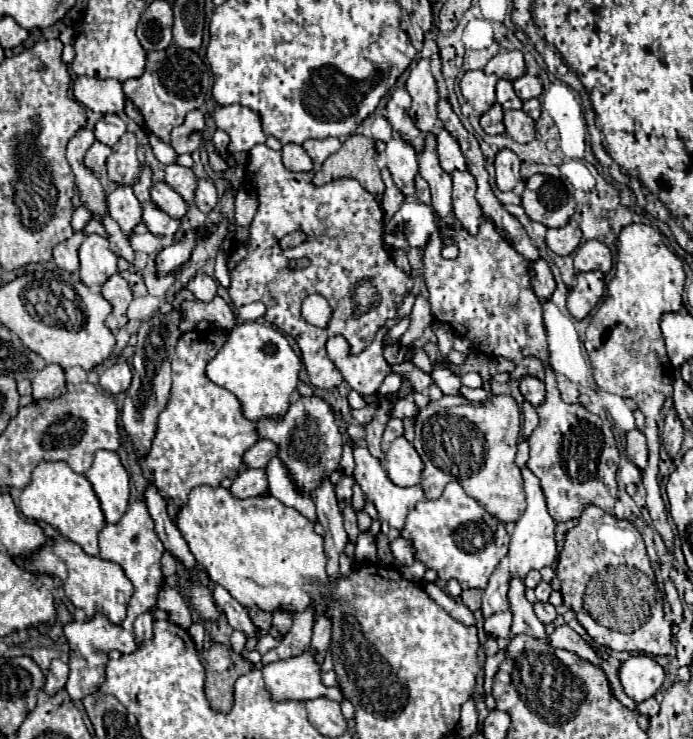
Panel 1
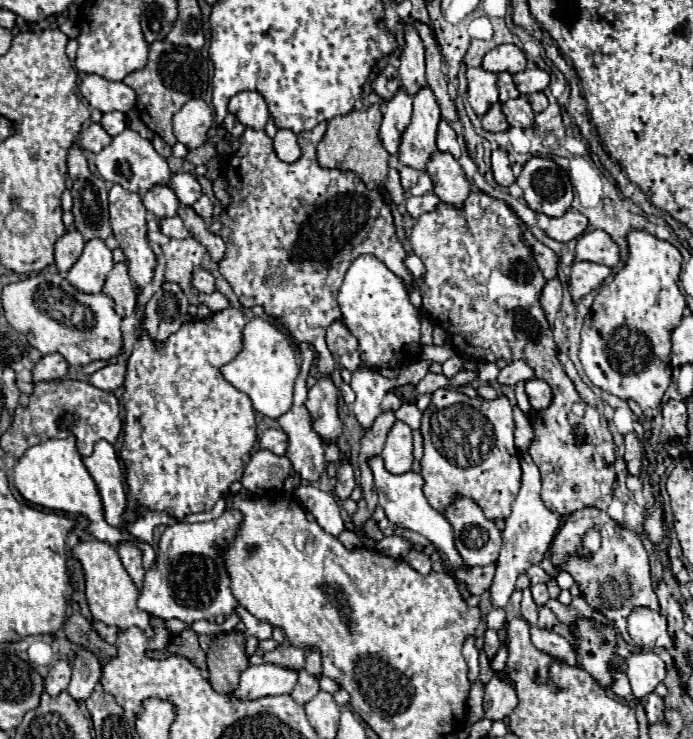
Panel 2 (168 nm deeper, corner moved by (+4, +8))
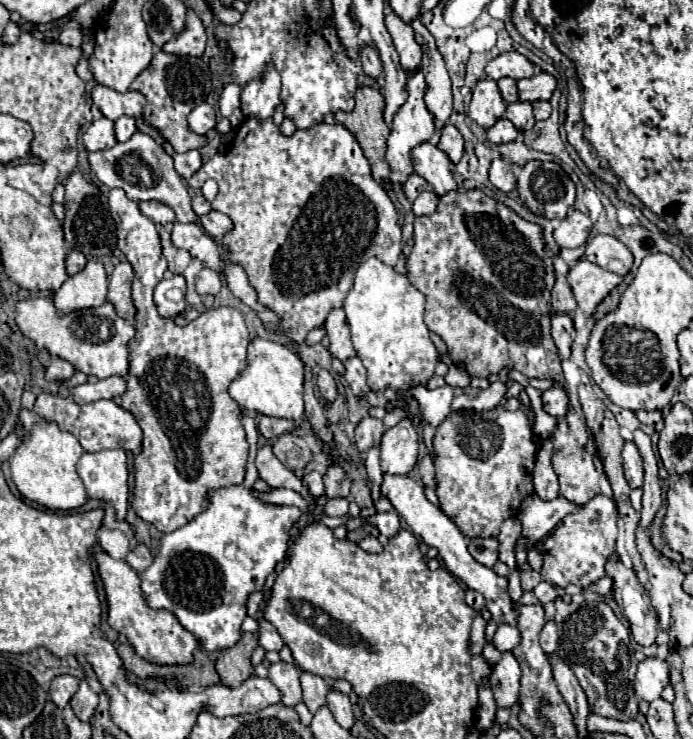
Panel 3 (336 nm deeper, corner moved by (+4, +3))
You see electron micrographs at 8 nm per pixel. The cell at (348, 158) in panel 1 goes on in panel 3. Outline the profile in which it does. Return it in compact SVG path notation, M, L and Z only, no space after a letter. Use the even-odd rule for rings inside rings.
M362 85L362 87L356 89L354 99L356 99L356 107L352 111L336 111L336 121L342 123L344 127L348 127L356 135L366 159L372 165L372 177L378 183L386 183L388 177L390 177L390 167L388 167L388 163L384 159L384 151L386 151L386 139L390 135L390 127L386 125L384 115L382 115L384 113L384 97L382 97L380 89Z

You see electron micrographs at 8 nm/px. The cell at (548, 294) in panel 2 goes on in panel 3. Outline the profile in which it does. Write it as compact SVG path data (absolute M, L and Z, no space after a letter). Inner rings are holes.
M552 315L552 339L558 349L558 357L564 361L570 357L570 347L572 347L572 337L574 337L574 323L566 315Z

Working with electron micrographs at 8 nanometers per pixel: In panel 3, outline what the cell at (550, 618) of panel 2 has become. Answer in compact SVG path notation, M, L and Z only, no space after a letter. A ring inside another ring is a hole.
M548 621L540 633L540 647L546 655L554 655L558 647L558 635L556 635L556 623Z

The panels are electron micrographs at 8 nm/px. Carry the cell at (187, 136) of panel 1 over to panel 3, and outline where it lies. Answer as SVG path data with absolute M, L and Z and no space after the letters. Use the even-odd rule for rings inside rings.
M202 103L198 105L190 115L188 115L188 125L192 131L196 131L198 135L206 135L210 129L214 129L216 125L216 111L210 103Z

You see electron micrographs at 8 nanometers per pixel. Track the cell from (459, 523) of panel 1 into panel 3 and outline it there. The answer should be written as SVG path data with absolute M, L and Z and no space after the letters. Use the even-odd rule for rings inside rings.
M480 537L470 539L468 551L478 563L486 567L492 567L498 561L498 541L494 537L492 539L480 539Z

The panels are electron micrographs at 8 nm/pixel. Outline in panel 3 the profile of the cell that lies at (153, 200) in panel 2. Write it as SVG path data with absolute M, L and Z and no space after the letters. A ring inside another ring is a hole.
M142 201L140 203L140 211L150 217L154 223L160 223L160 225L168 225L168 223L174 223L176 215L170 207L162 205L162 203L152 203L152 201Z

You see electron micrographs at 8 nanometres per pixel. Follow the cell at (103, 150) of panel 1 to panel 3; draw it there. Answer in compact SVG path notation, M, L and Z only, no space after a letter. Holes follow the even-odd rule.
M100 117L98 121L94 121L82 135L84 145L88 151L102 151L102 149L110 149L116 145L116 135L114 135L114 121Z

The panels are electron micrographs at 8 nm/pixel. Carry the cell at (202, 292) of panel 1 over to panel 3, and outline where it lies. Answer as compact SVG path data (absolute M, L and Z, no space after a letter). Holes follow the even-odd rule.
M200 269L200 273L196 275L196 291L198 291L198 295L216 295L218 291L220 291L220 287L222 287L222 279L220 279L220 275L216 273L216 271L212 271L212 269Z

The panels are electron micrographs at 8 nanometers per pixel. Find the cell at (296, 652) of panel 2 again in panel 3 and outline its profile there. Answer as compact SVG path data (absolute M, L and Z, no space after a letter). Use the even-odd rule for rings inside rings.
M274 663L268 669L268 679L280 689L282 699L280 703L286 707L294 707L302 701L302 689L300 689L300 669L294 663Z

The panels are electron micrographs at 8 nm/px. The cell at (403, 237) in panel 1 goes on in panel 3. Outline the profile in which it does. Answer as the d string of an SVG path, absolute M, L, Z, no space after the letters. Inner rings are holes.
M428 189L428 191L420 193L420 197L414 201L412 211L414 211L414 215L430 215L432 211L436 211L438 201L440 201L440 197L432 189Z

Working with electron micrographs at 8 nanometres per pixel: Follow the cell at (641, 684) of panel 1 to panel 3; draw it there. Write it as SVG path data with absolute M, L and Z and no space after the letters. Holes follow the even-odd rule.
M650 657L640 663L634 679L634 691L644 701L654 701L660 697L662 689L668 685L668 663Z

